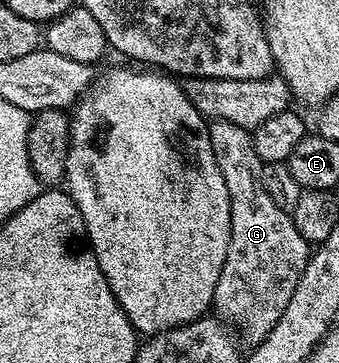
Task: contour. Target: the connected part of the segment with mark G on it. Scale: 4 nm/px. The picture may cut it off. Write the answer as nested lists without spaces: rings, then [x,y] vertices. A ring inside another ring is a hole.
[[[215,120],[208,122],[208,135],[218,172],[222,172],[226,192],[230,192],[230,244],[214,288],[212,306],[238,334],[240,329],[241,339],[244,337],[249,344],[255,344],[270,333],[274,324],[278,324],[282,308],[290,304],[290,296],[294,296],[294,288],[298,288],[298,280],[310,257],[310,243],[292,223],[291,213],[278,208],[260,187],[254,173],[258,159],[253,135],[238,124]]]

